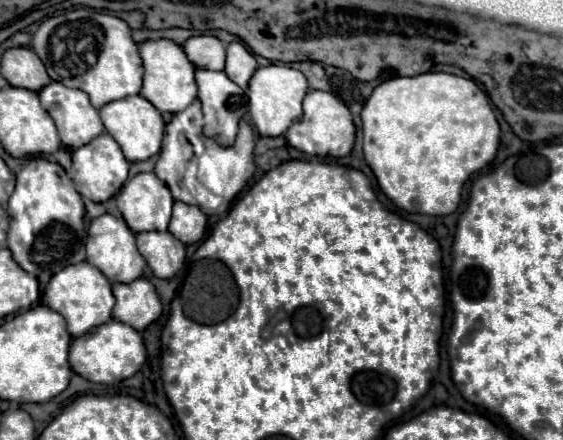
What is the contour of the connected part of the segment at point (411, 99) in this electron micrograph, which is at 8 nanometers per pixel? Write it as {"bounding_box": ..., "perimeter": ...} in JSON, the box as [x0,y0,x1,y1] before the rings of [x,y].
{"bounding_box":[363,72,500,216],"perimeter":[[[445,72],[391,78],[379,84],[363,112],[363,154],[381,190],[407,212],[447,216],[457,210],[463,184],[497,154],[500,126],[487,94],[471,80]]]}

